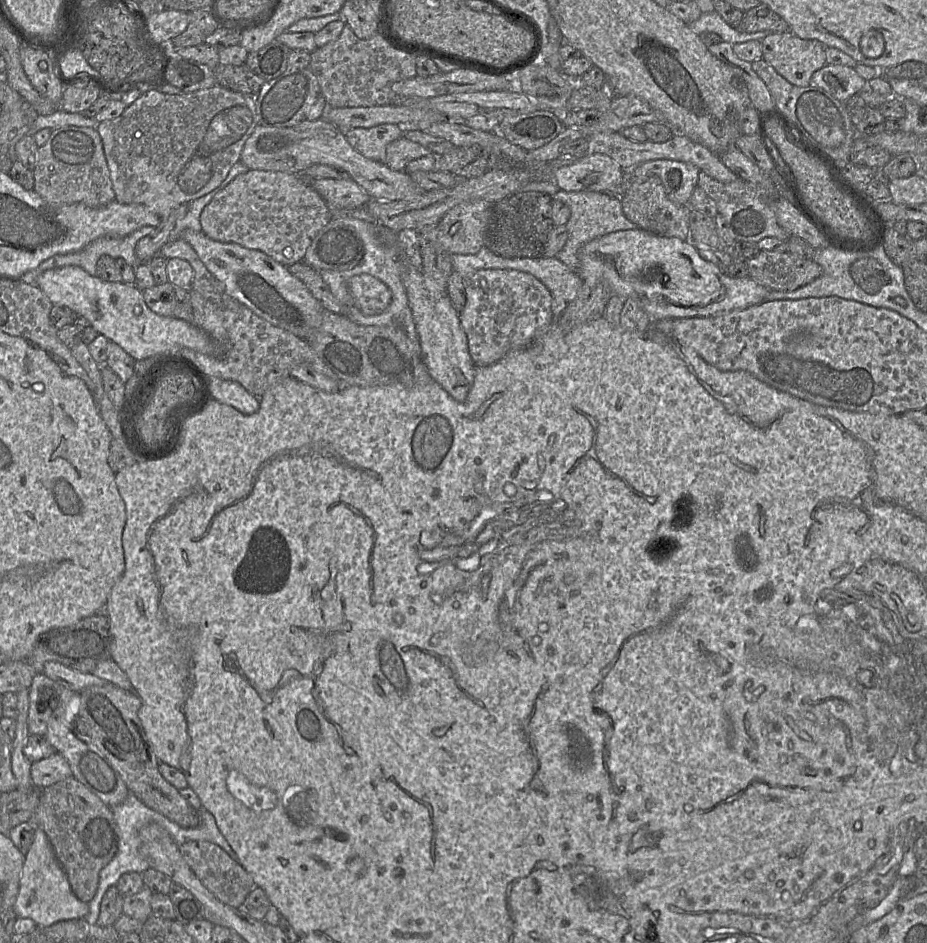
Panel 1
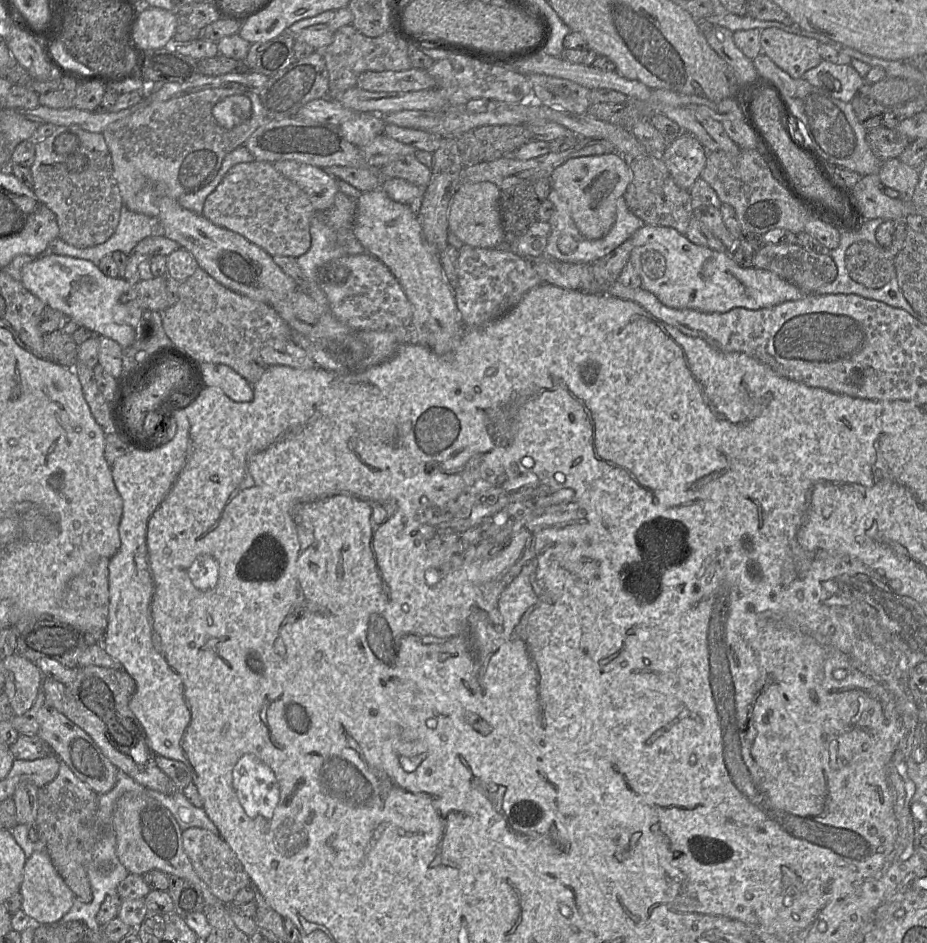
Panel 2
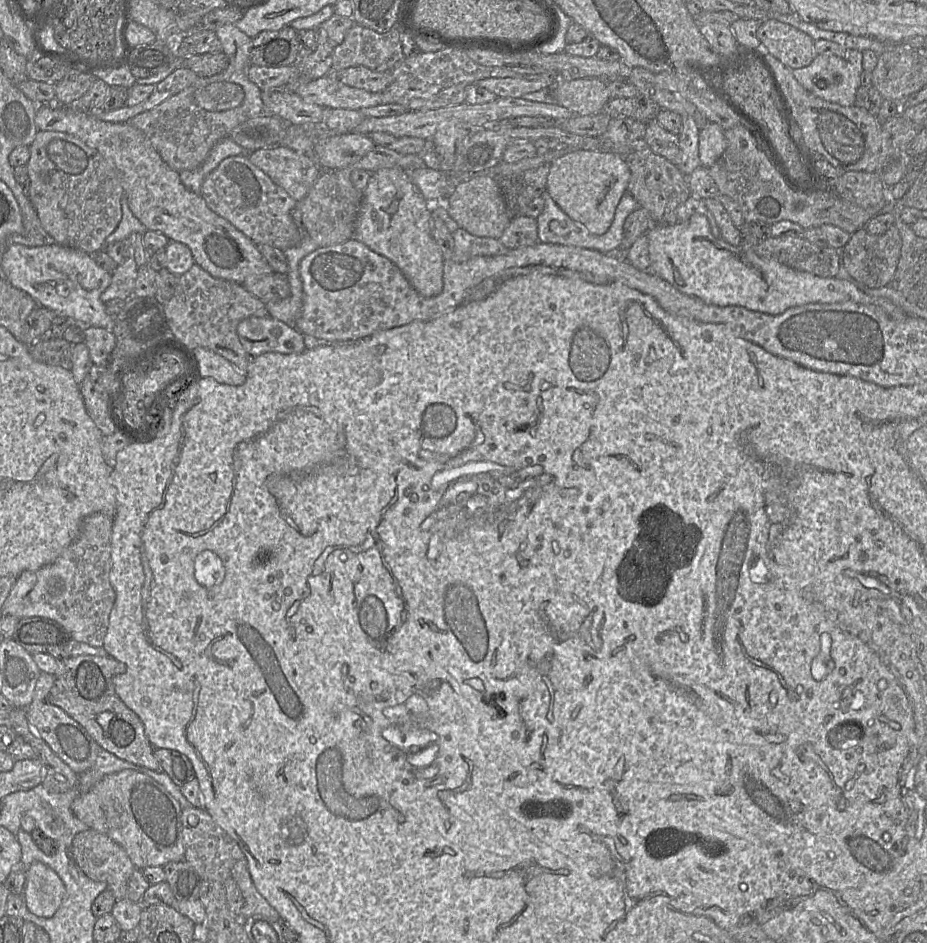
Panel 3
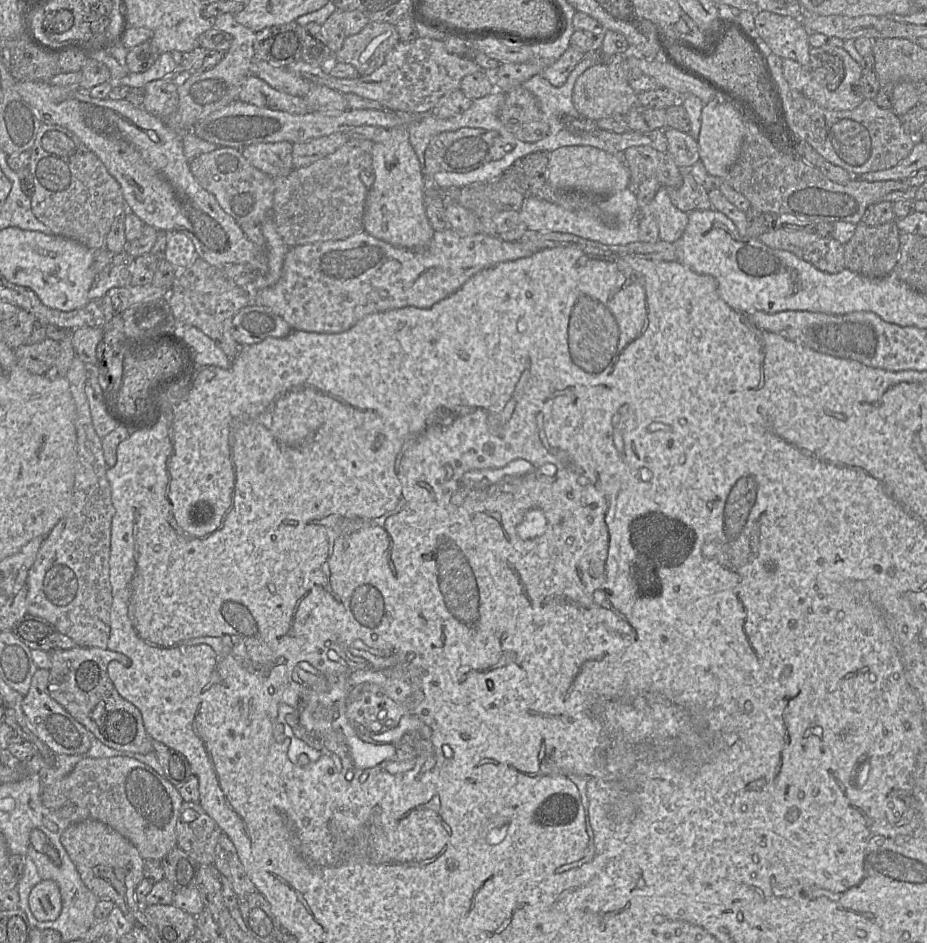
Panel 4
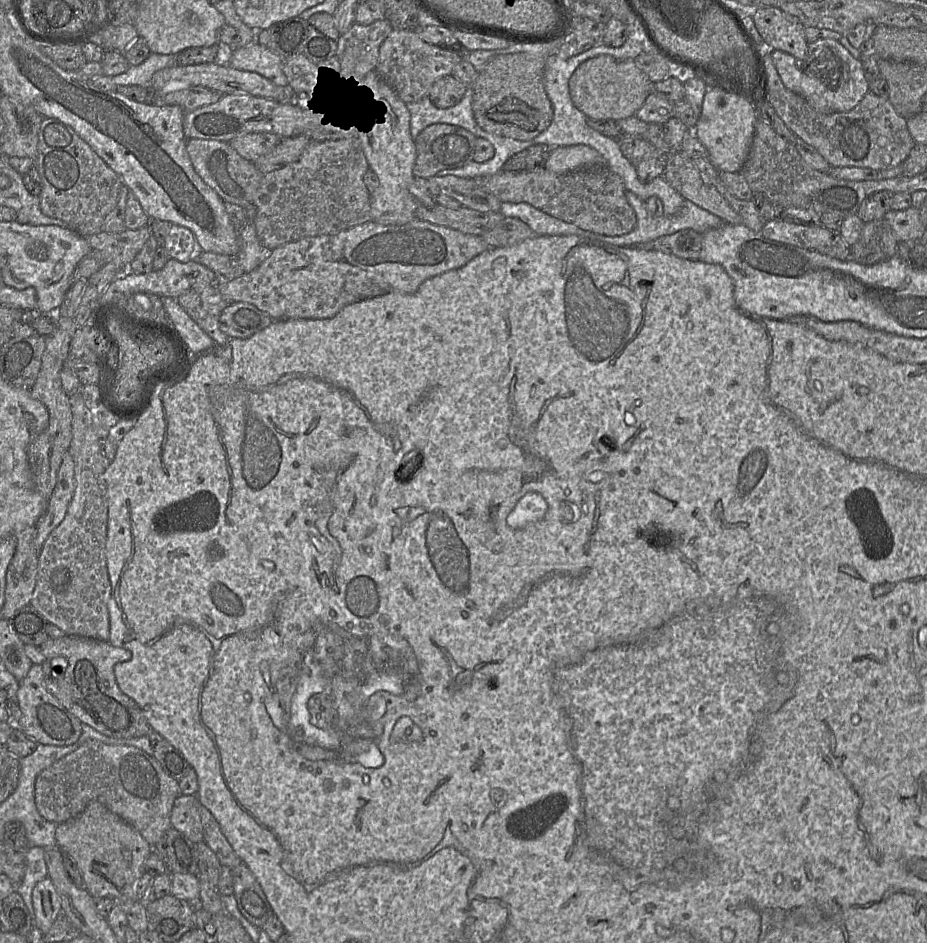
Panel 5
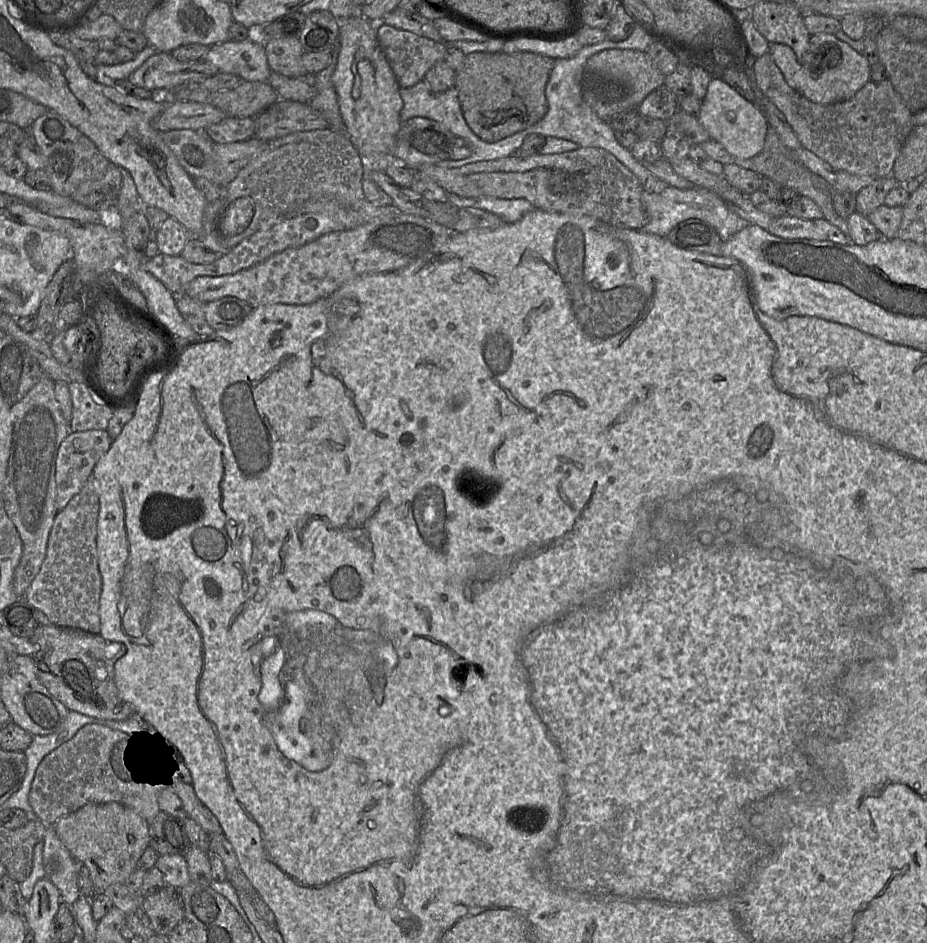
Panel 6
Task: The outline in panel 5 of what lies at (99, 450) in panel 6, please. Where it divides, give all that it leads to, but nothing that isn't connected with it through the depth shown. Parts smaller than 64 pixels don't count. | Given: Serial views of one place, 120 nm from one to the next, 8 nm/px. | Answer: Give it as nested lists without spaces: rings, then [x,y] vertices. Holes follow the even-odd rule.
[[[67,450],[63,455],[57,474],[57,481],[48,501],[47,509],[36,524],[37,533],[34,547],[38,553],[41,552],[50,533],[64,519],[68,506],[72,501],[76,486],[74,467],[73,457]]]

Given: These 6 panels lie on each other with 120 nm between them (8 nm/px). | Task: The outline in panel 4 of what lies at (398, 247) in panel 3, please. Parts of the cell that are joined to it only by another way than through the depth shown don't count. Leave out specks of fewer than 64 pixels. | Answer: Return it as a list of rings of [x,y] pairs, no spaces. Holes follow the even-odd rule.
[[[396,126],[389,132],[390,138],[387,141],[374,143],[372,147],[371,168],[375,180],[368,190],[363,230],[393,246],[418,249],[426,246],[435,232],[426,216],[424,205],[427,180],[409,142],[407,127]]]

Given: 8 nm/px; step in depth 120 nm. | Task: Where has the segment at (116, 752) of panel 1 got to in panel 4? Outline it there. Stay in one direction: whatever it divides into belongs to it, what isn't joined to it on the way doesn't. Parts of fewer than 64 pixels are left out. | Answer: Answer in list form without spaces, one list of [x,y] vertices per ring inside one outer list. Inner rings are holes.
[[[81,646],[67,650],[56,648],[47,653],[51,660],[47,689],[52,699],[103,744],[141,754],[153,751],[153,738],[145,729],[141,712],[118,693],[108,675],[107,666],[112,660],[126,667],[130,665],[126,655],[108,648]]]

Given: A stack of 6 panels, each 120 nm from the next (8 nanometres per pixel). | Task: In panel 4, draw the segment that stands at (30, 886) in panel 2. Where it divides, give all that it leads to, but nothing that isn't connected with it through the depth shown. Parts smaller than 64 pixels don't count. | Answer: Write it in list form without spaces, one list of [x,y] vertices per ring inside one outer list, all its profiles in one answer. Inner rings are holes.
[[[41,880],[29,894],[29,907],[39,921],[54,921],[62,909],[60,889],[53,880]]]

